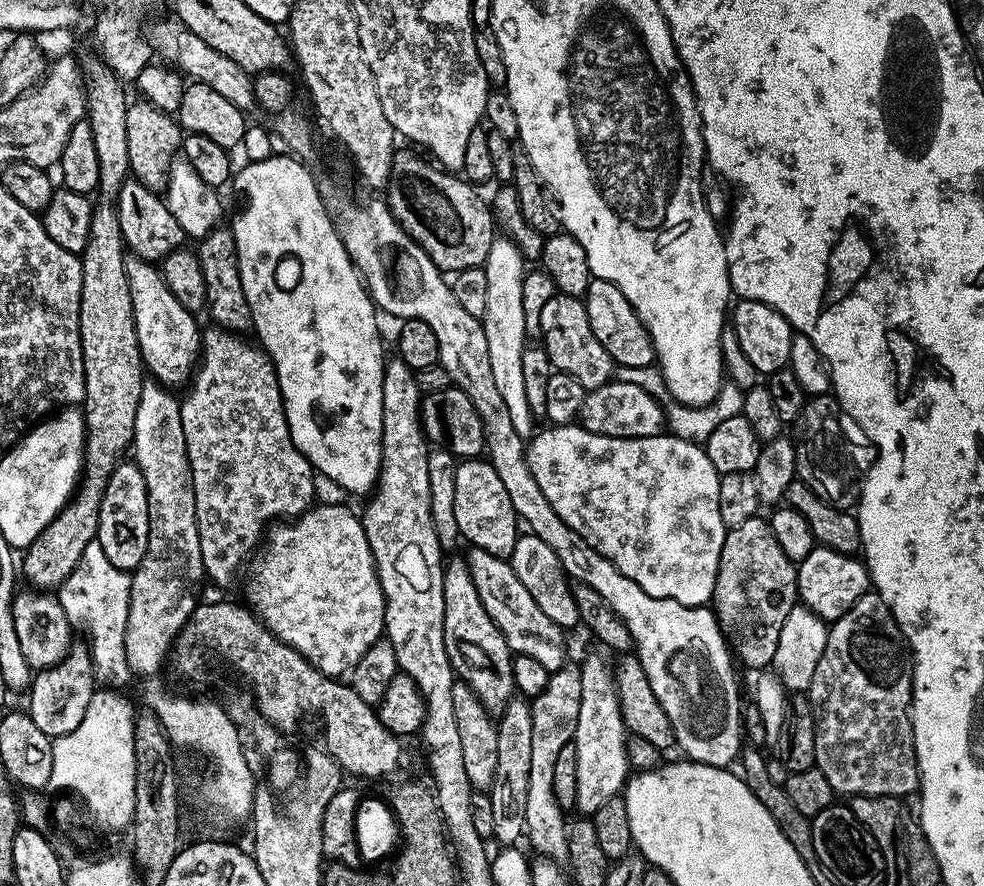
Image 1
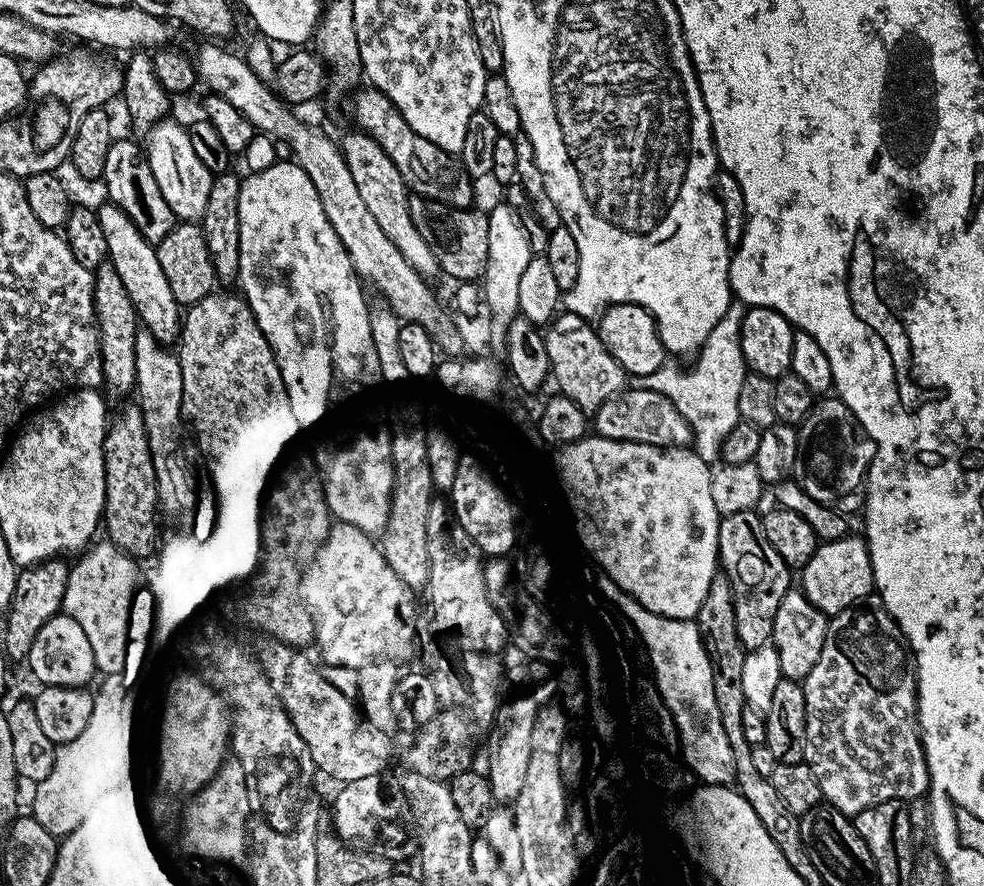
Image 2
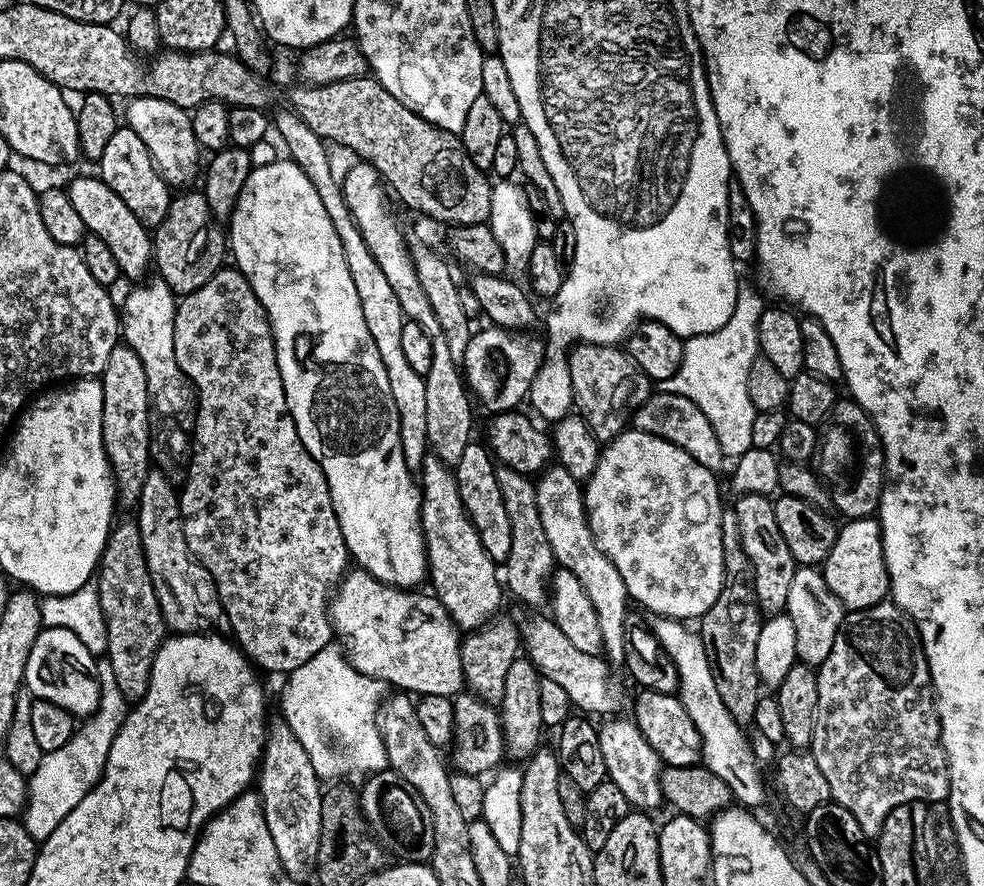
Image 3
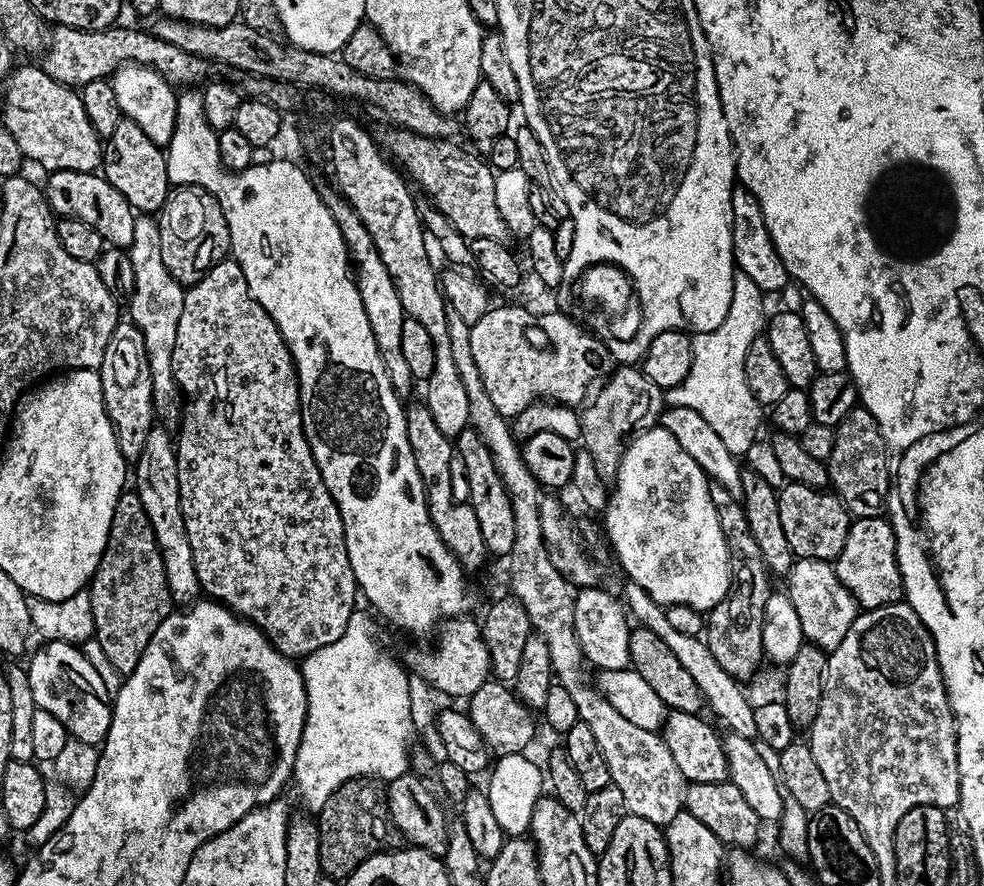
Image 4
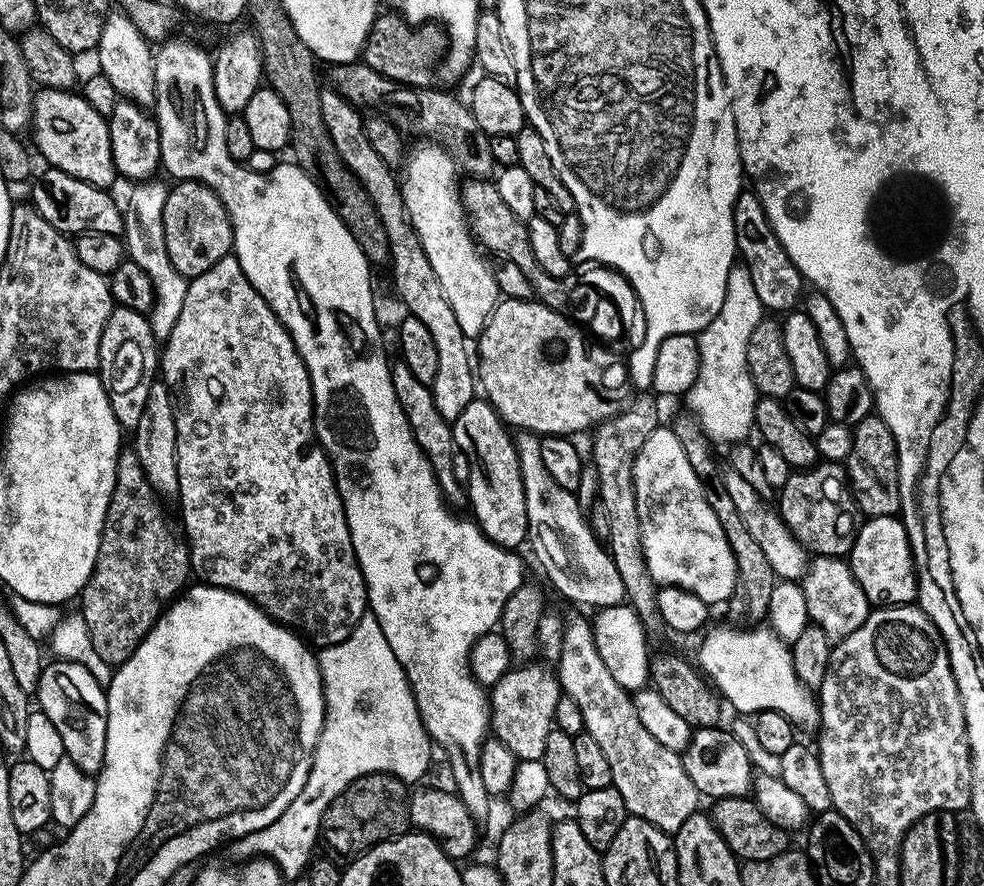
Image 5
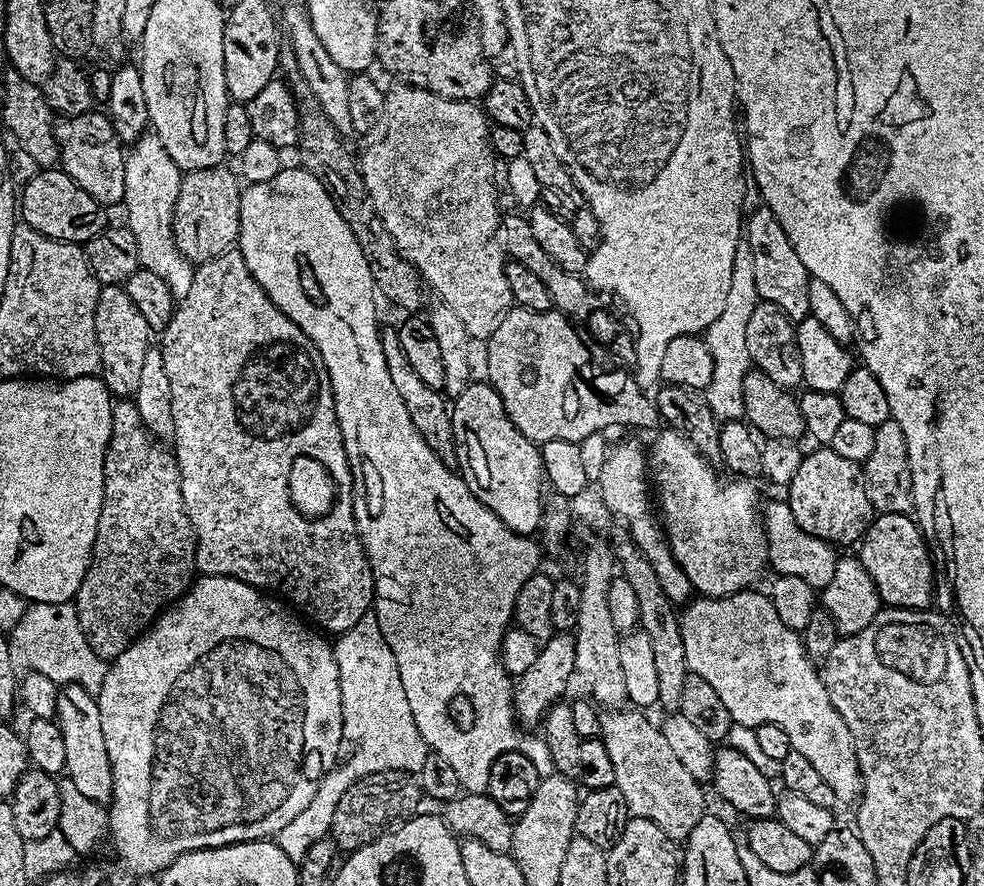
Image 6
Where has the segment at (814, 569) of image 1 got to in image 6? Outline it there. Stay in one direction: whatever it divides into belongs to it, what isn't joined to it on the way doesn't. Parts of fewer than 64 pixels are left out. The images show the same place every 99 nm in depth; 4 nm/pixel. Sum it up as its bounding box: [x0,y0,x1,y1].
[858,515,934,610]

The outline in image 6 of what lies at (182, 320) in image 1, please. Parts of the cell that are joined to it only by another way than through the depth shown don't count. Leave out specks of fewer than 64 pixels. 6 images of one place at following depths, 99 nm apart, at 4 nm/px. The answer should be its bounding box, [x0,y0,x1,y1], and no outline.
[18,167,106,246]

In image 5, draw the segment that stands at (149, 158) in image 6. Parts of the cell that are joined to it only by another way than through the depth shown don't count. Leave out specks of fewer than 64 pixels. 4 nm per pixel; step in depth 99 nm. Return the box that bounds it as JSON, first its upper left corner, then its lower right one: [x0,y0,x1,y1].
[122,178,189,342]

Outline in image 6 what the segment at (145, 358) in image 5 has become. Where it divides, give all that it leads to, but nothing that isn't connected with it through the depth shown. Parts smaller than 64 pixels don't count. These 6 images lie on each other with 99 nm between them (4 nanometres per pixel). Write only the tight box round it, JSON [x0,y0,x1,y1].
[94,284,150,398]

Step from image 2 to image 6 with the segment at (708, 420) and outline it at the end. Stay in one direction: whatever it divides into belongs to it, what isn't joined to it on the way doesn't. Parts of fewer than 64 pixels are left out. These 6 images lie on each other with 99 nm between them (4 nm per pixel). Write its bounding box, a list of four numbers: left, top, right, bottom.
[702,242,760,422]

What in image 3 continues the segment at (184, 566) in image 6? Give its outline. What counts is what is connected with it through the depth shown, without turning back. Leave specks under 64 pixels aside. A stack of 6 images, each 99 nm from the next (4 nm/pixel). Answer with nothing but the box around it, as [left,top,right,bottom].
[95,518,166,701]

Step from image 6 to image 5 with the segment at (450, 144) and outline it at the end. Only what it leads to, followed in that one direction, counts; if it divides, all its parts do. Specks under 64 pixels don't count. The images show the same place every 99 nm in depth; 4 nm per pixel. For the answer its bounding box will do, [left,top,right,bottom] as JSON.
[398,138,501,338]

